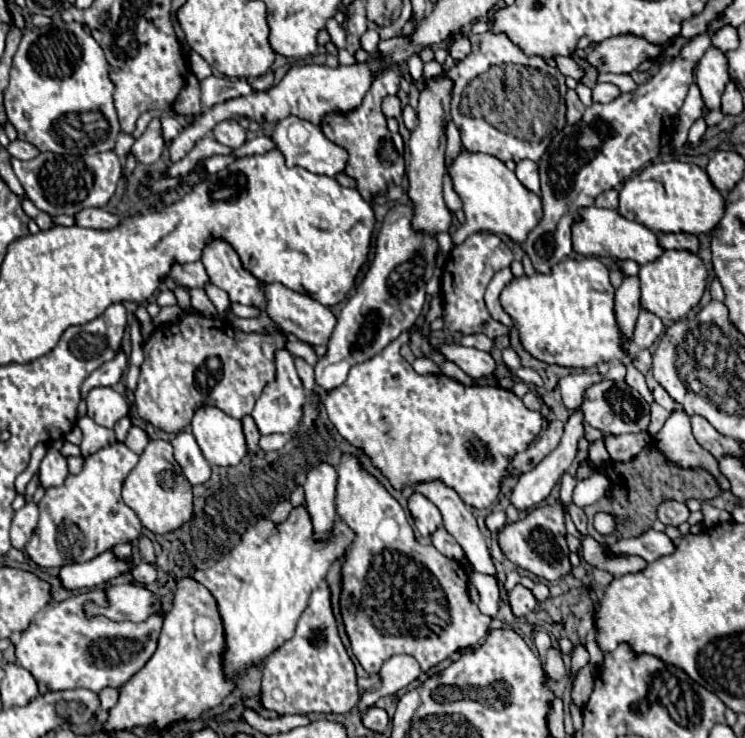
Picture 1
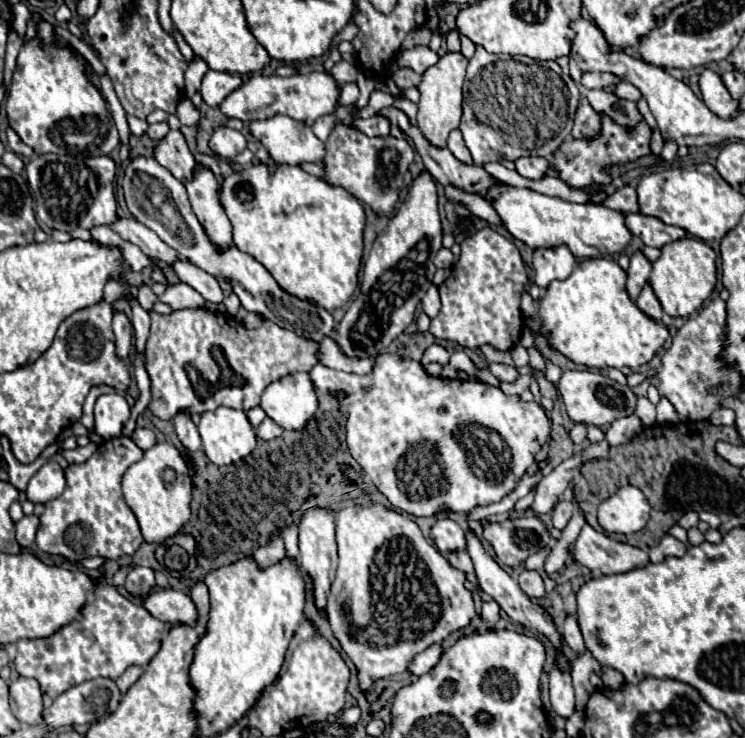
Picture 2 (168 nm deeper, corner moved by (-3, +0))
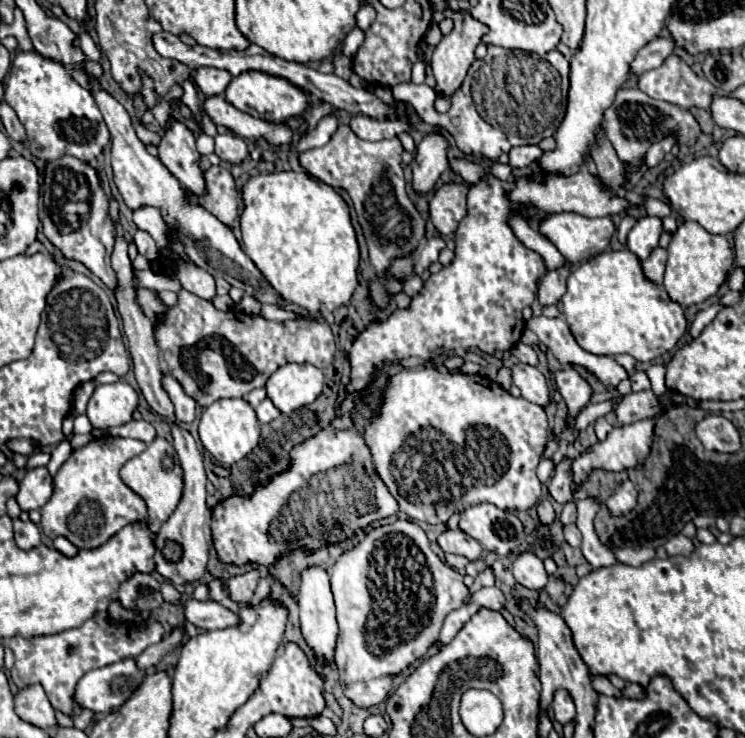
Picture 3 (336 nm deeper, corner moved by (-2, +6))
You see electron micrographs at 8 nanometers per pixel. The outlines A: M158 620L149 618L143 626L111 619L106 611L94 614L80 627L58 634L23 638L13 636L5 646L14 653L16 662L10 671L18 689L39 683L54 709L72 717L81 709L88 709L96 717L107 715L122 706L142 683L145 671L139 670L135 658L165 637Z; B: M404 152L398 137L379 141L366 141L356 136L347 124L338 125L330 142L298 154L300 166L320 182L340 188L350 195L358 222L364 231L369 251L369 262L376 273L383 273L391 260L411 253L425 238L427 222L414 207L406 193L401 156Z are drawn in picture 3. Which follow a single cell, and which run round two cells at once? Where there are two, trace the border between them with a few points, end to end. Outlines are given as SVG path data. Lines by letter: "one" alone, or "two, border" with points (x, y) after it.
A: two, border (134, 659), (121, 659), (90, 669), (75, 684), (72, 694), (72, 701), (80, 709)
B: one

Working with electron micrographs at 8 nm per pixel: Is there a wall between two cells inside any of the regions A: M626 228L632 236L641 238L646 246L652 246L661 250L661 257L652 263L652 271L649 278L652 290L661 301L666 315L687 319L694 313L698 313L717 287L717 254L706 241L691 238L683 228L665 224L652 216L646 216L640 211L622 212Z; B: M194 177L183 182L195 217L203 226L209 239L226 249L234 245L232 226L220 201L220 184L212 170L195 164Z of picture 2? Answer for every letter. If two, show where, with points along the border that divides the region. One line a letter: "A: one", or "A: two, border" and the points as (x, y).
A: two, border (686, 235), (670, 241), (659, 248)
B: one

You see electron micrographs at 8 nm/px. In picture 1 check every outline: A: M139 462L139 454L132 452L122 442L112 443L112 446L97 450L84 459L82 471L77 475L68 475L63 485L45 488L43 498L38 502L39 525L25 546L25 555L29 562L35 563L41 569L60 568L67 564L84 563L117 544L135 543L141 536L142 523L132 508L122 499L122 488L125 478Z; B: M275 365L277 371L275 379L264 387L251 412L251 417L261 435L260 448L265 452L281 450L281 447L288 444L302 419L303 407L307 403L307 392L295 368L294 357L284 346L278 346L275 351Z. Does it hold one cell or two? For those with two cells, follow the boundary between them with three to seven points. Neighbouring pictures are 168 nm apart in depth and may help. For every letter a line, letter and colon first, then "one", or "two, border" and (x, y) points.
A: one
B: two, border (261, 436), (276, 432), (282, 433), (289, 438)

